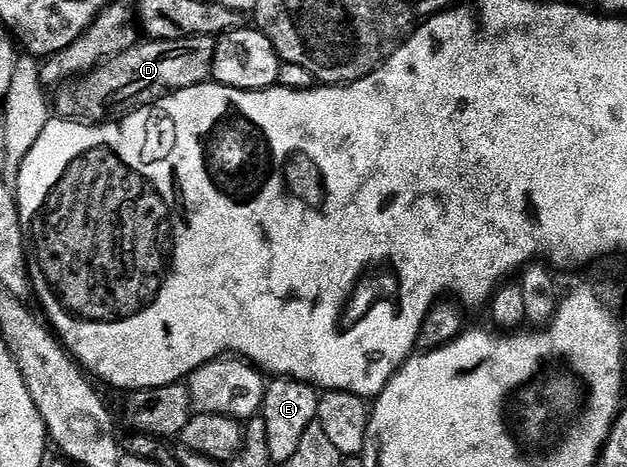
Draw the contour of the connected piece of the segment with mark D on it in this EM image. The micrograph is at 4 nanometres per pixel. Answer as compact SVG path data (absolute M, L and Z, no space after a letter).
M211 36L137 42L83 78L65 83L56 100L54 98L55 115L86 124L111 122L129 112L155 105L178 90L209 83L215 57L216 40Z

